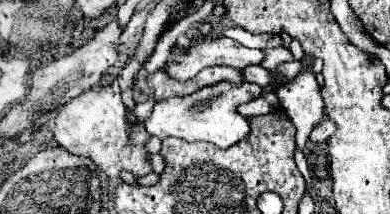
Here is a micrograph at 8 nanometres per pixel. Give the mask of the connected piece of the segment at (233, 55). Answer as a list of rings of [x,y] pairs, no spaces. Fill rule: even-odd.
[[[221,37],[193,43],[183,51],[173,47],[171,57],[165,63],[163,71],[177,81],[187,81],[195,77],[201,69],[211,65],[229,65],[235,69],[245,69],[247,65],[261,63],[261,59],[263,59],[261,49],[247,49],[233,39]]]

